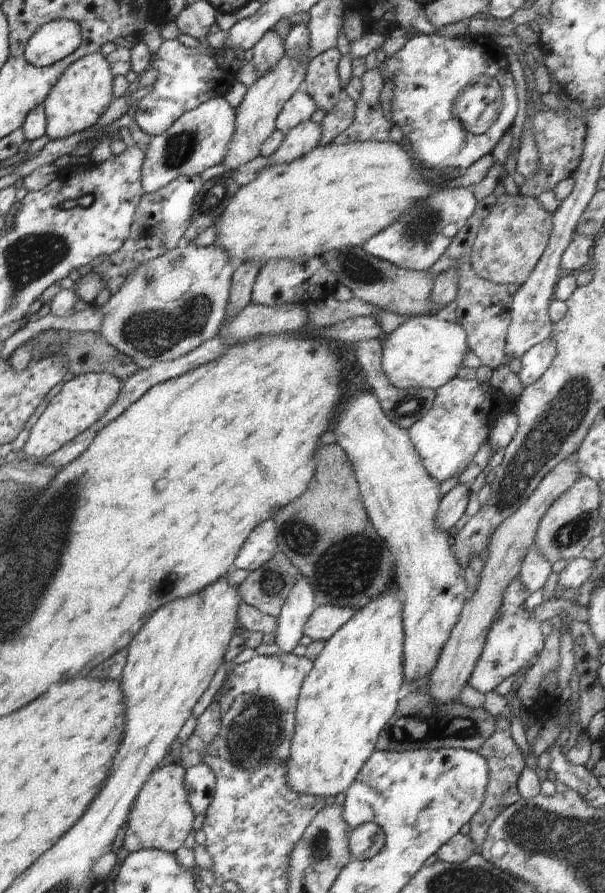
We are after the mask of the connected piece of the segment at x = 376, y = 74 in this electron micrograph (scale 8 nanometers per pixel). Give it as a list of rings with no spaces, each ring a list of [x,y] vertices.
[[[378,68],[367,71],[360,80],[362,91],[360,99],[356,101],[355,118],[346,131],[332,140],[333,144],[388,141],[393,125],[380,107],[379,97],[385,84],[381,71]]]

